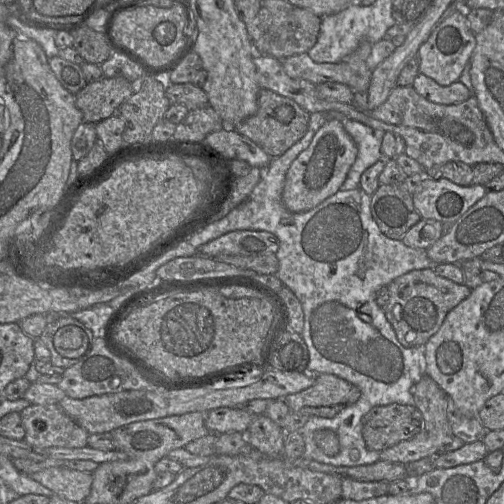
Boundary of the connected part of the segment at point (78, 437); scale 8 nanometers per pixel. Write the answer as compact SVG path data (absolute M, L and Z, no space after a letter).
M30 404L20 412L29 445L37 448L88 446L89 433L76 423L59 404Z

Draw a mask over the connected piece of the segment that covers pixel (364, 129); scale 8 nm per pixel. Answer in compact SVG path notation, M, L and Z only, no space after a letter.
M351 119L343 120L342 124L358 150L356 159L340 189L347 191L360 187L363 172L382 158L381 143L385 131L373 129Z

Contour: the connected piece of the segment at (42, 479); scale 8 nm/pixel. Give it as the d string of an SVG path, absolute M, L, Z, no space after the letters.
M50 467L30 475L32 479L53 491L53 494L74 502L84 502L89 496L93 475L91 472L67 467Z

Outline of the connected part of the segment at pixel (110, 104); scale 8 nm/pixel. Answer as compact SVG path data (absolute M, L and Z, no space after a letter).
M102 77L100 80L87 83L75 95L75 105L82 112L84 122L96 124L116 114L121 104L135 92L135 85L122 77Z

